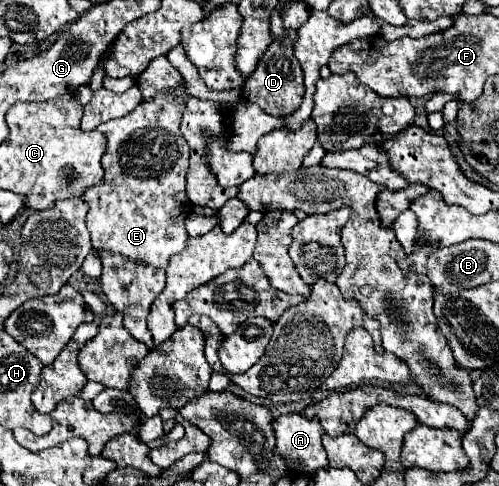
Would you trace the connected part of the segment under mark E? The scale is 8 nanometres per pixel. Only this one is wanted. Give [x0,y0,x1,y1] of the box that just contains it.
[83,83,193,269]

